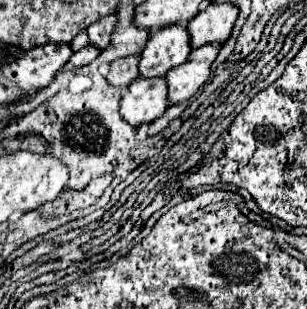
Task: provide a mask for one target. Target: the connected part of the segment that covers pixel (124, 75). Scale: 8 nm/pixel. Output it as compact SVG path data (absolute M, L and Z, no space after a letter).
M139 55L115 59L111 63L111 69L105 75L105 79L115 87L127 87L137 77L137 61L139 61Z

